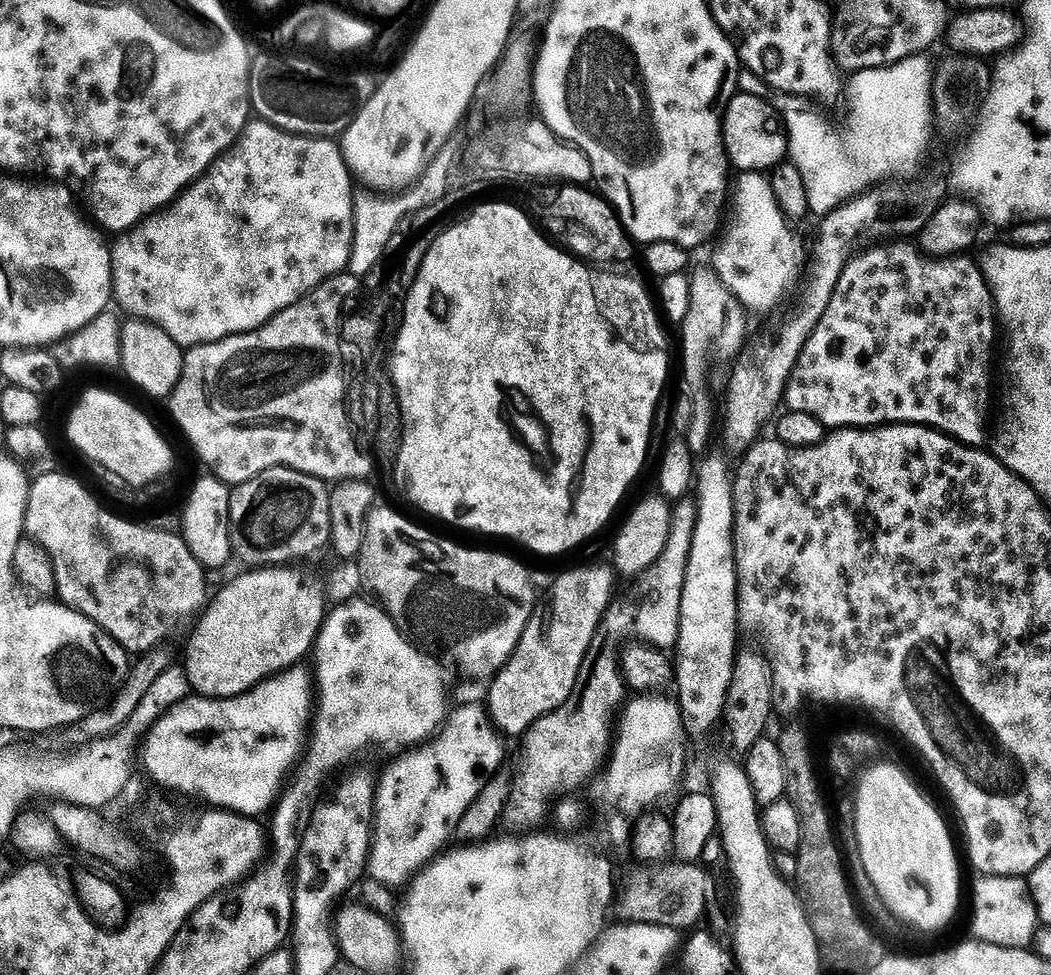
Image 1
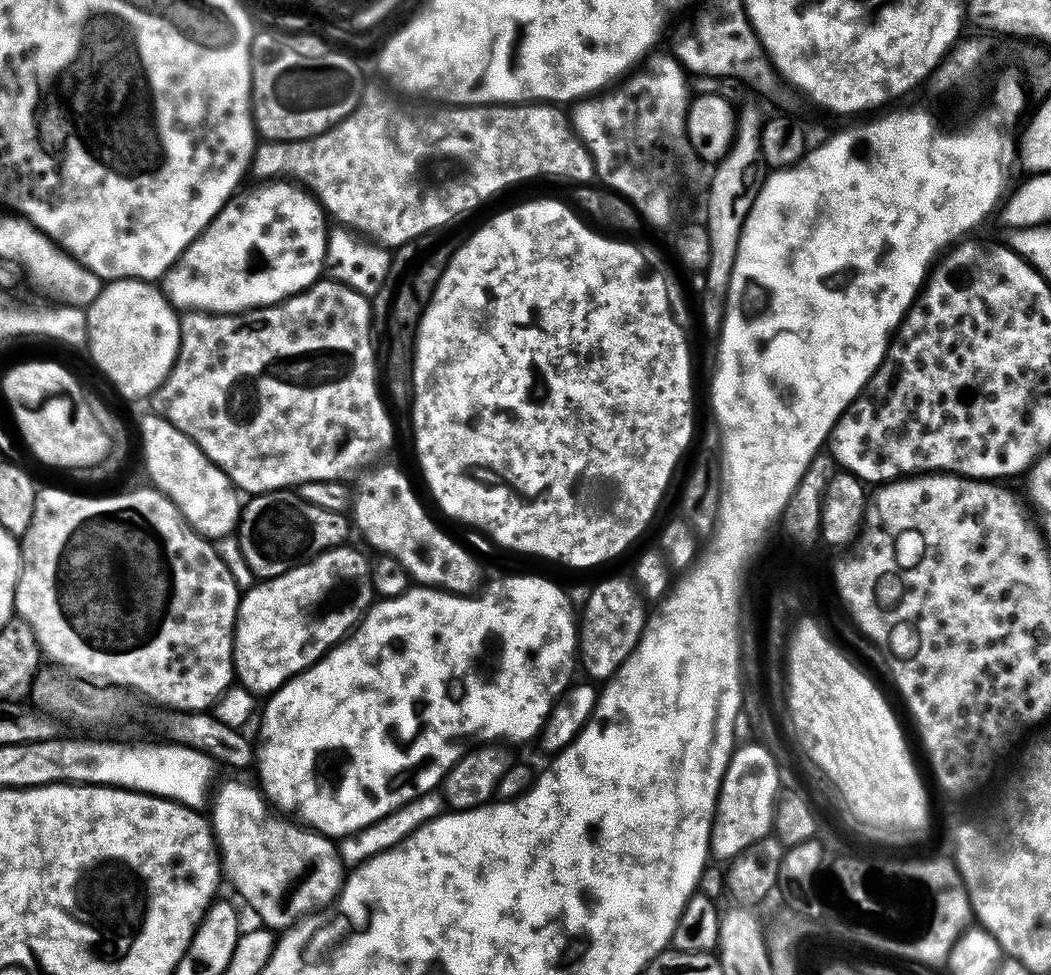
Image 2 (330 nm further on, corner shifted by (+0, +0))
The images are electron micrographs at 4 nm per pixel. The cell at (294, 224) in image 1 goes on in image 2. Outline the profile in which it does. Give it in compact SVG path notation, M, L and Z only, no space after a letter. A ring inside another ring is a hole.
M264 182L260 185L261 188L252 188L249 192L244 190L233 196L228 205L212 219L212 225L169 269L162 281L162 291L173 308L217 316L235 316L281 304L288 297L313 288L325 275L330 220L324 205L311 191L303 192L304 188L296 182Z

